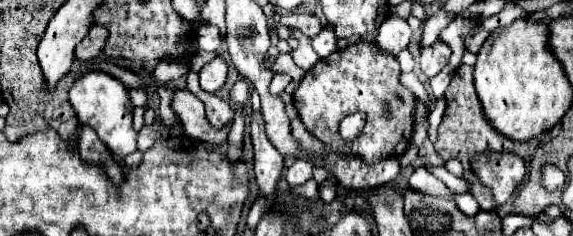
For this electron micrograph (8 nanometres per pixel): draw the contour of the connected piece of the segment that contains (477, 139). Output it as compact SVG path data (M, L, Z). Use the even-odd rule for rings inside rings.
M461 65L449 83L447 89L447 111L445 117L439 125L439 133L437 133L437 143L435 143L435 151L441 155L441 159L459 159L463 163L463 179L469 181L469 193L475 197L475 201L479 203L479 207L483 211L493 209L493 199L489 199L489 191L485 191L477 179L473 179L473 173L469 171L469 159L473 155L477 155L477 151L485 151L485 149L499 149L499 151L511 151L507 137L503 137L501 133L497 133L491 123L487 121L481 101L477 97L477 91L473 87L473 67L469 65Z

